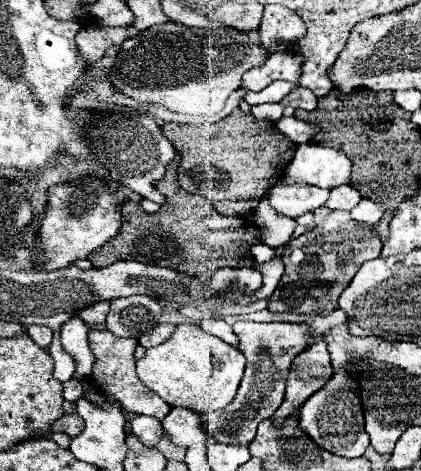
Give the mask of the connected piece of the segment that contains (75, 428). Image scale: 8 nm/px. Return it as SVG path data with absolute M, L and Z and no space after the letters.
M64 414L64 416L60 416L60 418L50 426L50 432L52 432L52 434L54 434L54 432L64 432L64 434L68 434L70 438L78 436L82 430L84 430L84 426L82 426L78 414Z

